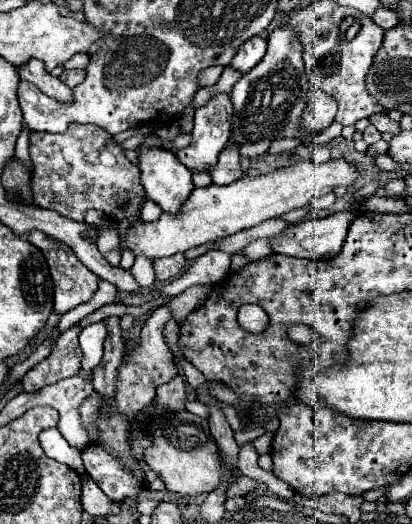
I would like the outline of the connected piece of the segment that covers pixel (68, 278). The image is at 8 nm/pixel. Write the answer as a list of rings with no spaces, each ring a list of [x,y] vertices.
[[[32,231],[28,235],[24,235],[32,245],[36,245],[46,261],[48,261],[48,267],[50,267],[50,275],[52,275],[52,281],[54,281],[54,313],[58,315],[64,315],[66,311],[82,305],[82,303],[88,303],[92,299],[92,295],[96,293],[98,289],[98,281],[100,277],[96,277],[92,271],[84,269],[84,265],[80,265],[80,261],[76,261],[76,255],[72,253],[72,249],[68,249],[68,245],[56,241],[54,237],[48,237],[46,233],[40,233],[40,231]]]

